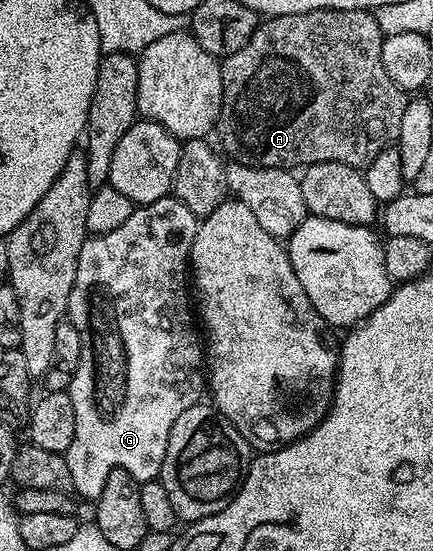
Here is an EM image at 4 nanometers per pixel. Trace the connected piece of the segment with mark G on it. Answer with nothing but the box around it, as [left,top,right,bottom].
[65,197,205,501]

